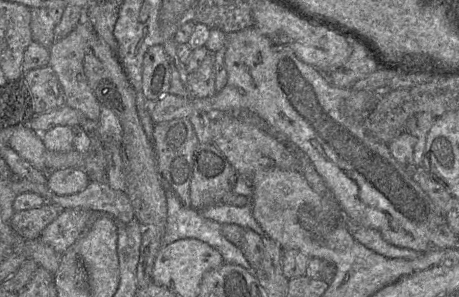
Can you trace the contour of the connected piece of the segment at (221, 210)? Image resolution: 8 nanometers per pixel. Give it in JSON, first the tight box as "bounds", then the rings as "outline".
{"bounds":[201,204,263,235],"outline":[[[215,204],[201,210],[206,219],[216,221],[220,226],[223,224],[235,224],[263,235],[262,228],[254,218],[252,209],[249,206],[239,207],[229,204]]]}

